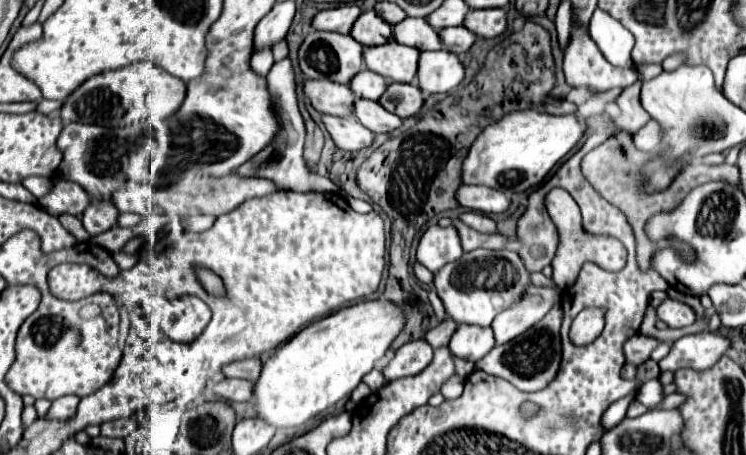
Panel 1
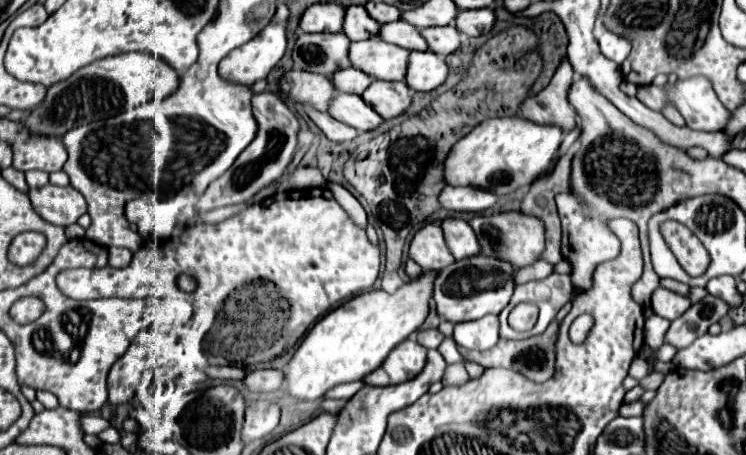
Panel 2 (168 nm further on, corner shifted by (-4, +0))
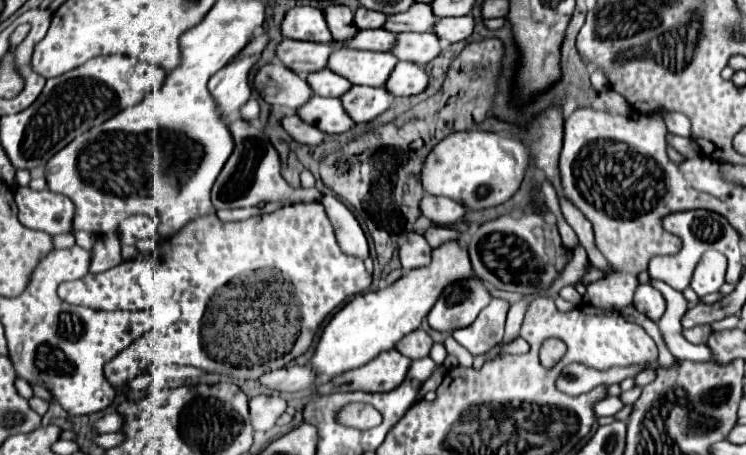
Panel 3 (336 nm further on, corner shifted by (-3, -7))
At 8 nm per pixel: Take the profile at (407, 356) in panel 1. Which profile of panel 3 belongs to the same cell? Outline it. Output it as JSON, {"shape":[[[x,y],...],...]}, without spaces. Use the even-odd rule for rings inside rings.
{"shape":[[[395,350],[381,352],[375,360],[365,364],[363,368],[347,370],[335,378],[331,378],[331,384],[353,384],[355,390],[363,392],[389,392],[391,388],[397,388],[403,382],[403,376],[407,374],[407,368],[411,366],[411,360]]]}

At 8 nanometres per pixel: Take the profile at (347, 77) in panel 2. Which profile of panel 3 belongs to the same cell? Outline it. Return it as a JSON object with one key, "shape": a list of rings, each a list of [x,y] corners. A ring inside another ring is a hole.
{"shape":[[[327,68],[309,74],[307,84],[317,96],[333,96],[333,98],[339,98],[343,92],[347,92],[347,86],[351,86],[349,80],[341,78],[339,74],[333,74]]]}

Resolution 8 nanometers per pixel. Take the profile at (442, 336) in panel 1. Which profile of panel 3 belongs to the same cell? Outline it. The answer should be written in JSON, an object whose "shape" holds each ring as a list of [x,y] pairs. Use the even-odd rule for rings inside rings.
{"shape":[[[417,328],[415,332],[411,332],[403,340],[399,340],[395,344],[395,350],[399,350],[403,356],[415,360],[415,358],[429,356],[431,344],[433,344],[433,340],[429,338],[429,334],[425,330],[421,330],[421,328]]]}

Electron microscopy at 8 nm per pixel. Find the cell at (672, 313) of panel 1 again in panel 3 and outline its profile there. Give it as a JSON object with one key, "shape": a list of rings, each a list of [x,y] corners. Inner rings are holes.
{"shape":[[[639,284],[637,290],[635,290],[635,296],[633,296],[633,306],[645,314],[647,318],[659,322],[663,312],[665,312],[665,300],[661,296],[661,292],[657,292],[651,284]]]}

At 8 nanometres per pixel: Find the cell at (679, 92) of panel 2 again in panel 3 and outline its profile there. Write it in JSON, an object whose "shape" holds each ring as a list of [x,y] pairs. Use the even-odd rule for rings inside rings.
{"shape":[[[663,114],[663,120],[667,124],[667,130],[675,136],[687,136],[691,130],[691,124],[683,114]]]}

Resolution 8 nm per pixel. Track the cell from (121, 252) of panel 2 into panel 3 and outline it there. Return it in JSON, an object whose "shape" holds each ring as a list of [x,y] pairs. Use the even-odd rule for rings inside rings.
{"shape":[[[111,232],[109,236],[97,236],[95,246],[91,250],[91,264],[89,264],[89,272],[97,274],[97,272],[105,272],[117,264],[121,264],[121,242],[119,242],[119,234]]]}

